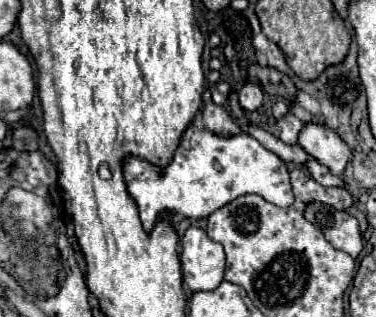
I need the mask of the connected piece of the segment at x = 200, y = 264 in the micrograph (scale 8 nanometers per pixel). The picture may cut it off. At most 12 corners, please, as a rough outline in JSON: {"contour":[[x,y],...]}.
{"contour":[[202,228],[182,238],[182,276],[192,292],[214,290],[224,248]]}

